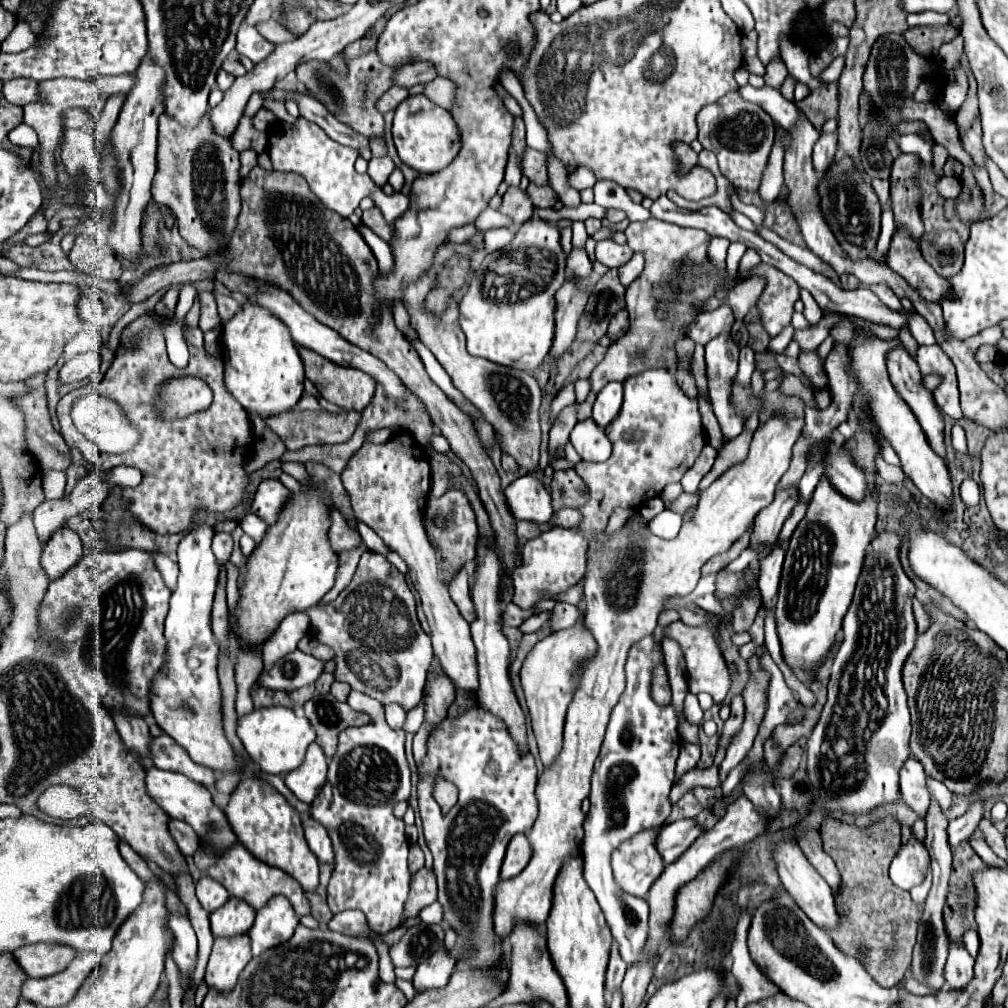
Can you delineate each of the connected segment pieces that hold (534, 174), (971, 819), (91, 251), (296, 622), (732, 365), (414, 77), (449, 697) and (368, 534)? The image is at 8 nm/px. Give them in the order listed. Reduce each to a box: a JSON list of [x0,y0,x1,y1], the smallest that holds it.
[[523,149,547,185],[947,801,985,845],[69,233,121,279],[262,613,309,669],[705,333,743,441],[393,63,437,89],[425,669,455,729],[357,523,389,557]]

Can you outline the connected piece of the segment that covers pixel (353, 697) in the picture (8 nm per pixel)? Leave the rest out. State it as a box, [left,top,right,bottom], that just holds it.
[311,691,411,935]

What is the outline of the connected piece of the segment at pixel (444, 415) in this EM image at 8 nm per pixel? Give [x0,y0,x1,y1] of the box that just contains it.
[227,167,517,575]

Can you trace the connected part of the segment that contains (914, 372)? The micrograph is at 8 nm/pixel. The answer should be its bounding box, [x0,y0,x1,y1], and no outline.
[887,349,945,459]

